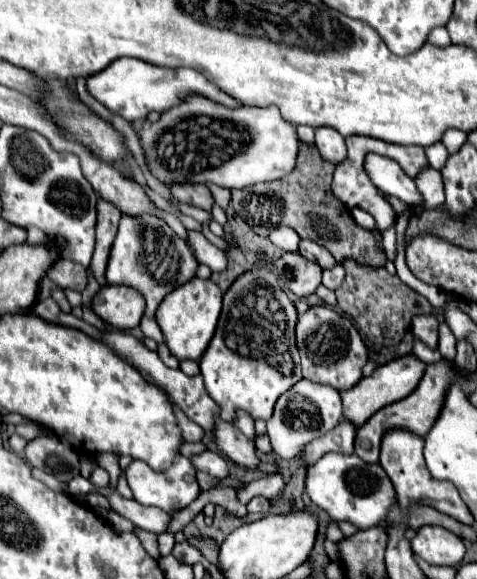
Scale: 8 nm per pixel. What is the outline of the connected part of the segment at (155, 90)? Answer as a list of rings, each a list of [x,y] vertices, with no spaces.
[[[131,57],[115,59],[101,73],[93,73],[93,77],[87,77],[85,81],[87,81],[87,91],[101,105],[105,105],[111,113],[121,115],[127,121],[141,121],[141,119],[147,117],[149,111],[163,113],[163,111],[171,109],[173,105],[177,105],[191,91],[197,91],[199,95],[205,95],[205,97],[213,99],[213,101],[217,101],[221,105],[227,105],[227,107],[241,105],[233,97],[221,93],[213,83],[209,83],[195,69],[189,69],[189,67],[183,67],[179,71],[175,71],[175,69],[163,69],[163,67],[149,65],[145,61],[131,59]]]

